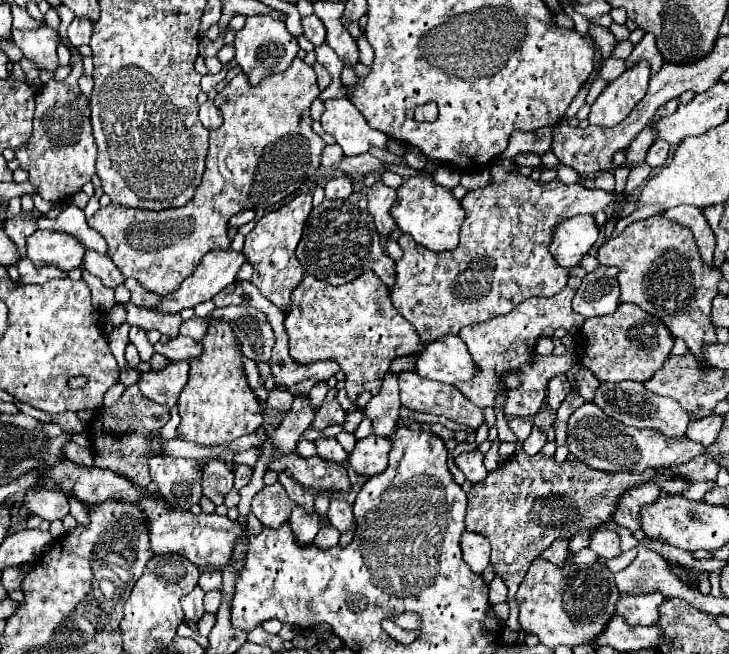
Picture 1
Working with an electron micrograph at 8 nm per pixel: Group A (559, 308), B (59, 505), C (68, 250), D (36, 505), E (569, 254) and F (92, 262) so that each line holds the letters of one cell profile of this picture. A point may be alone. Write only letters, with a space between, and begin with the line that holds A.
A
B D
C
E
F

